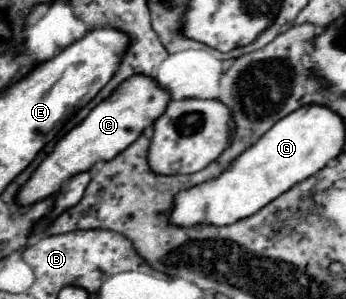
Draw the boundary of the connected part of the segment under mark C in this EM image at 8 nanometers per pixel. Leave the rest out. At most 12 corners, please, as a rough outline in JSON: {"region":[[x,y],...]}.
{"region":[[144,73],[120,83],[20,187],[50,199],[114,159],[164,113],[168,91]]}

